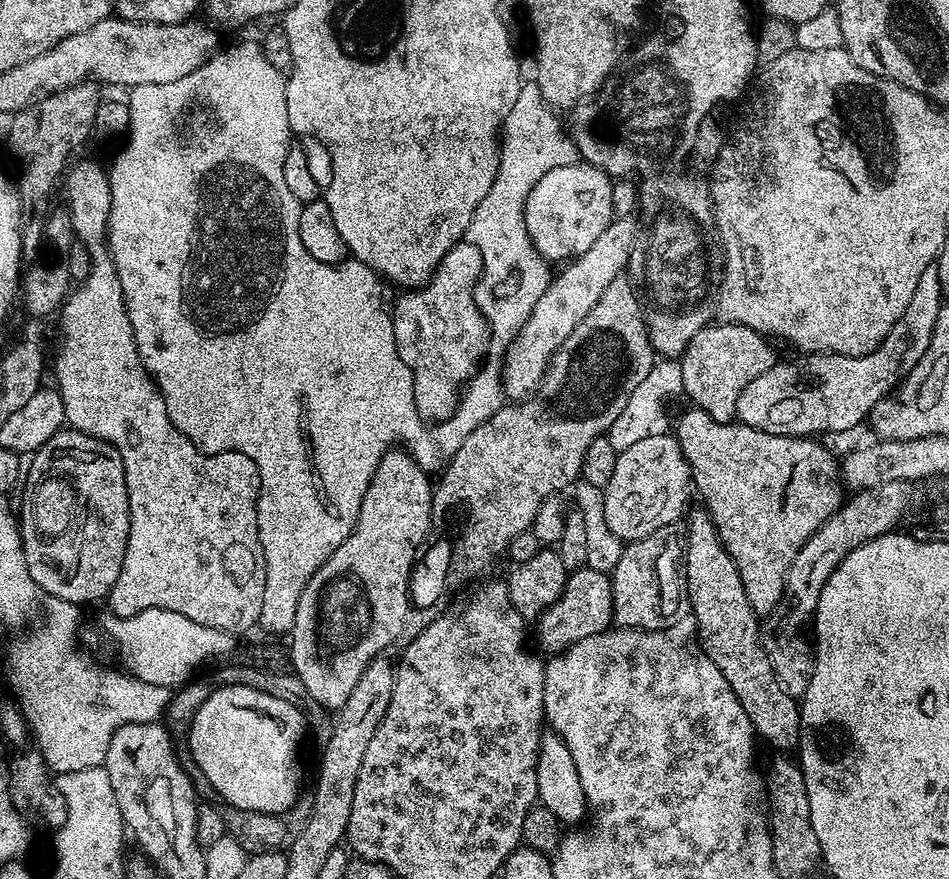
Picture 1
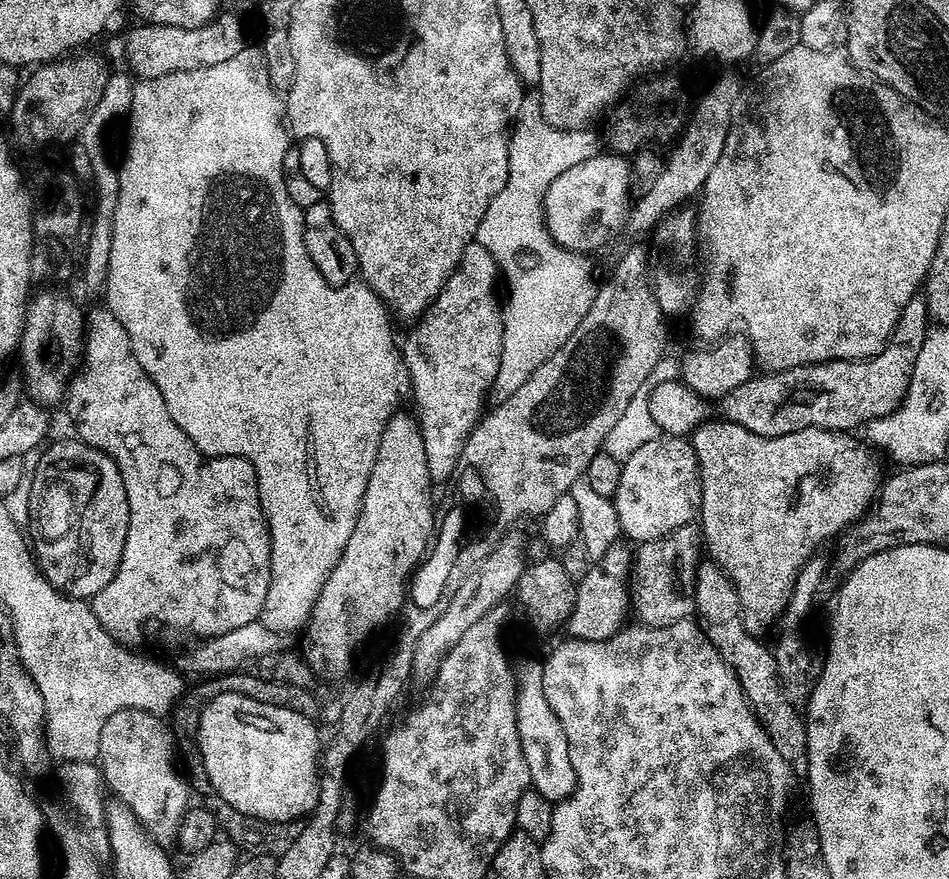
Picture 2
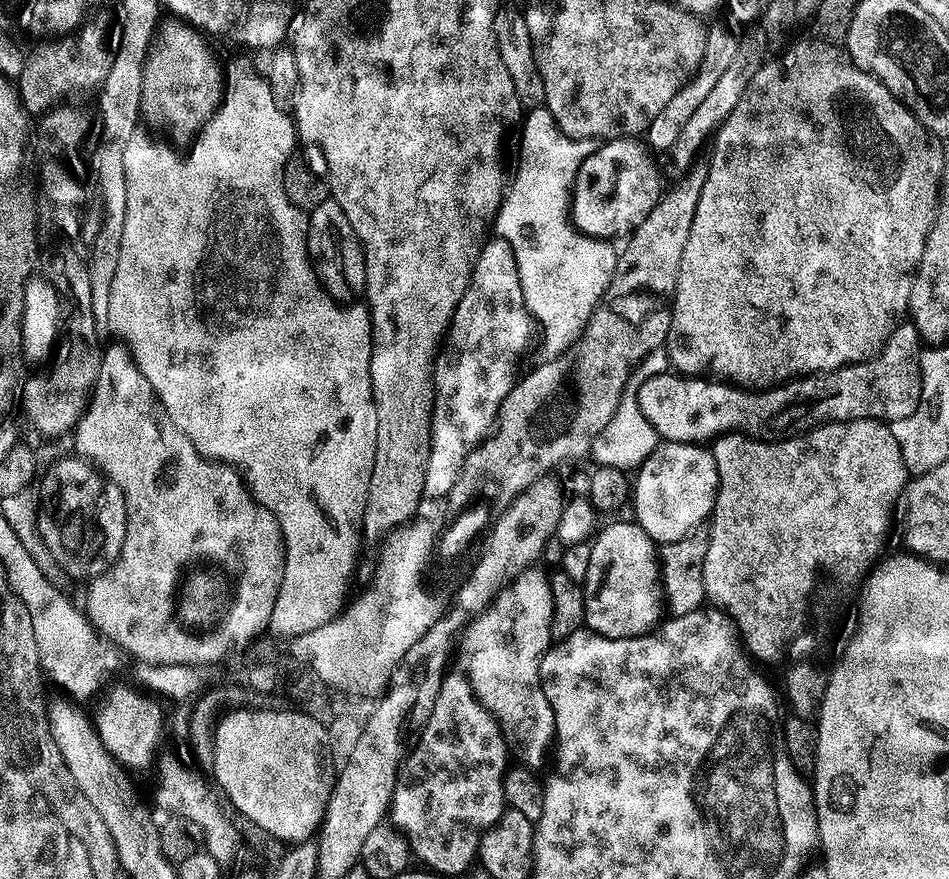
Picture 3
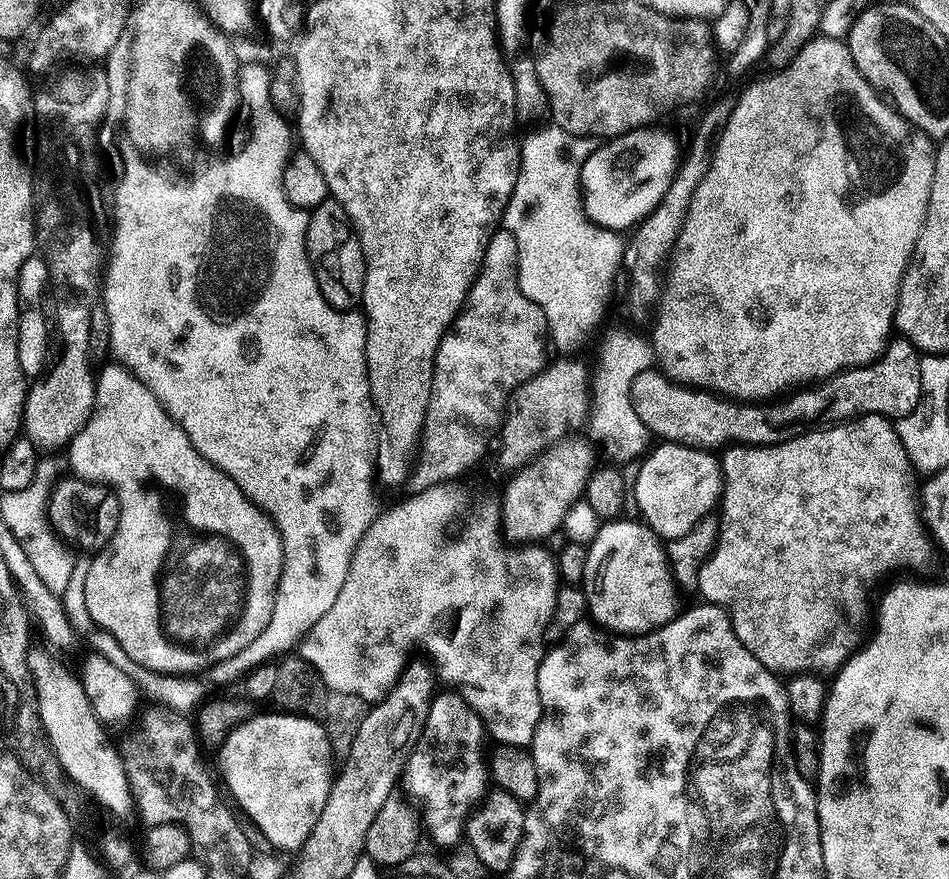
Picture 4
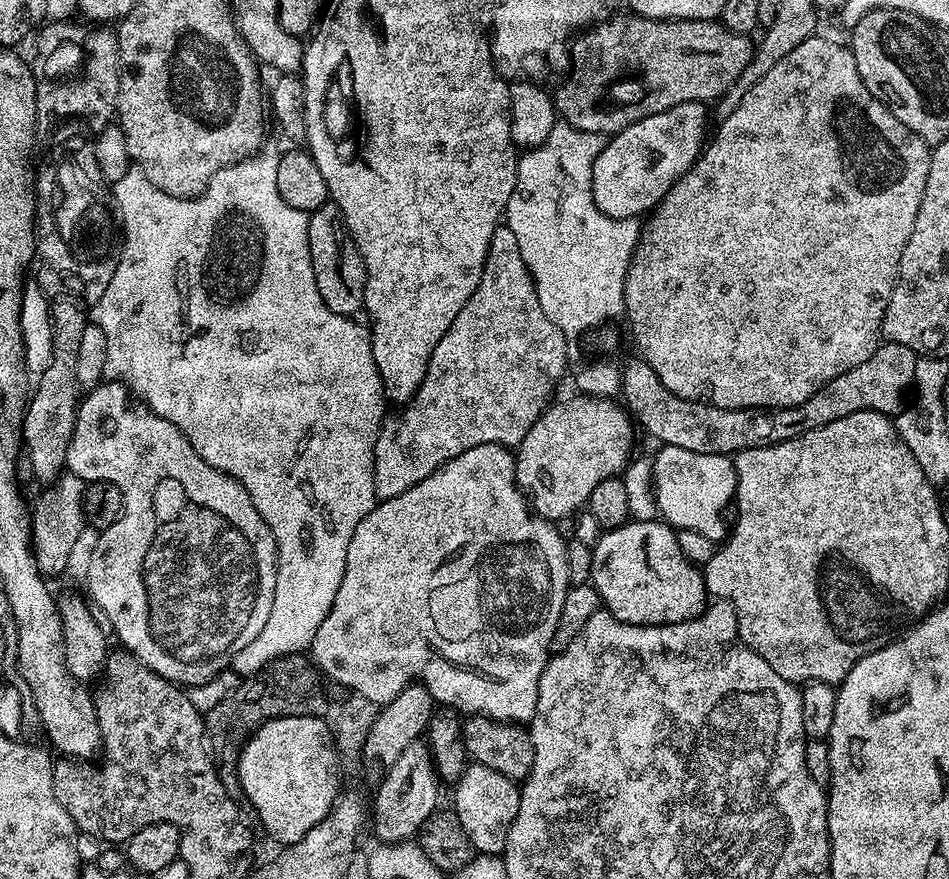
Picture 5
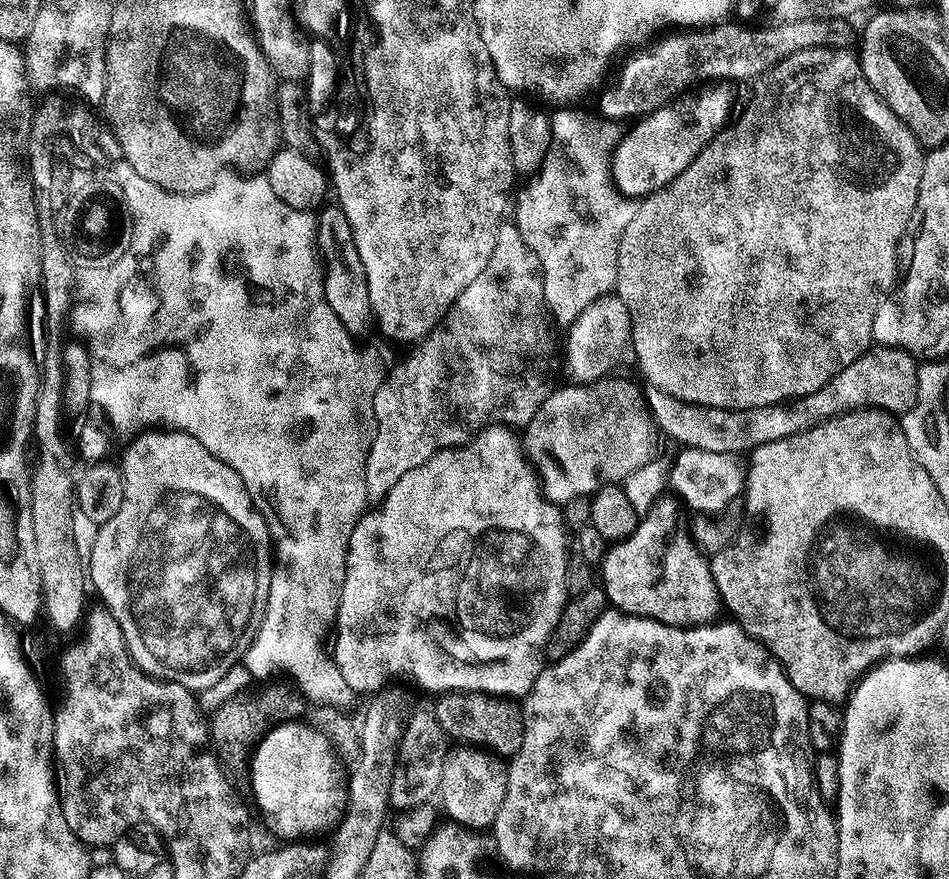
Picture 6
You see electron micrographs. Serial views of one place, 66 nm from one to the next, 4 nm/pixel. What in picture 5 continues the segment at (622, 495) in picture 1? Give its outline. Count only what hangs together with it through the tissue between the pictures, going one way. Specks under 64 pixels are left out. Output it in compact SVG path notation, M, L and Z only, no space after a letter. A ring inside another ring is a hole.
M678 446L659 449L652 464L652 492L661 517L677 530L712 534L724 507L733 503L736 494L736 465L731 455L698 454Z

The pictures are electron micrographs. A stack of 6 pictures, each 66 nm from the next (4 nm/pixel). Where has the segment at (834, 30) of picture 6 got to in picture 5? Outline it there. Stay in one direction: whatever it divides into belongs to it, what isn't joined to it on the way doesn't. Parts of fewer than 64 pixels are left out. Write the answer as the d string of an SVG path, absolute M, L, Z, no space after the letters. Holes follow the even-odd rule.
M616 14L581 31L570 44L570 71L559 81L554 103L559 119L580 132L615 134L650 114L682 102L715 102L752 59L753 41L714 20L655 20Z

